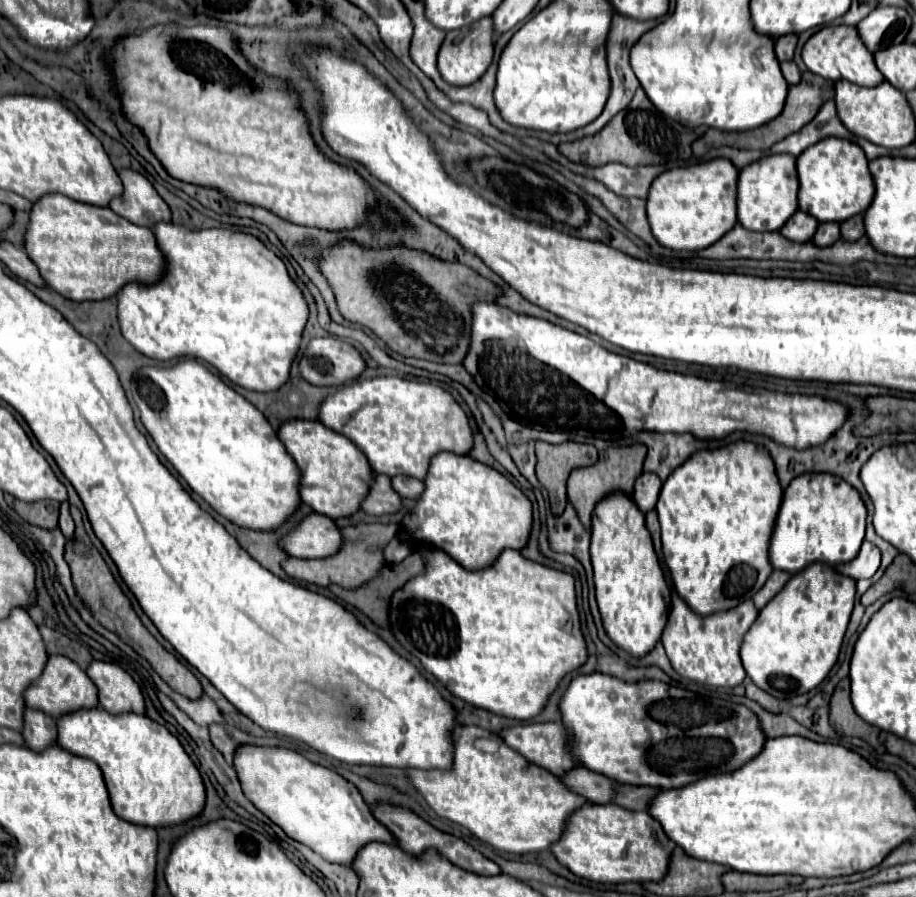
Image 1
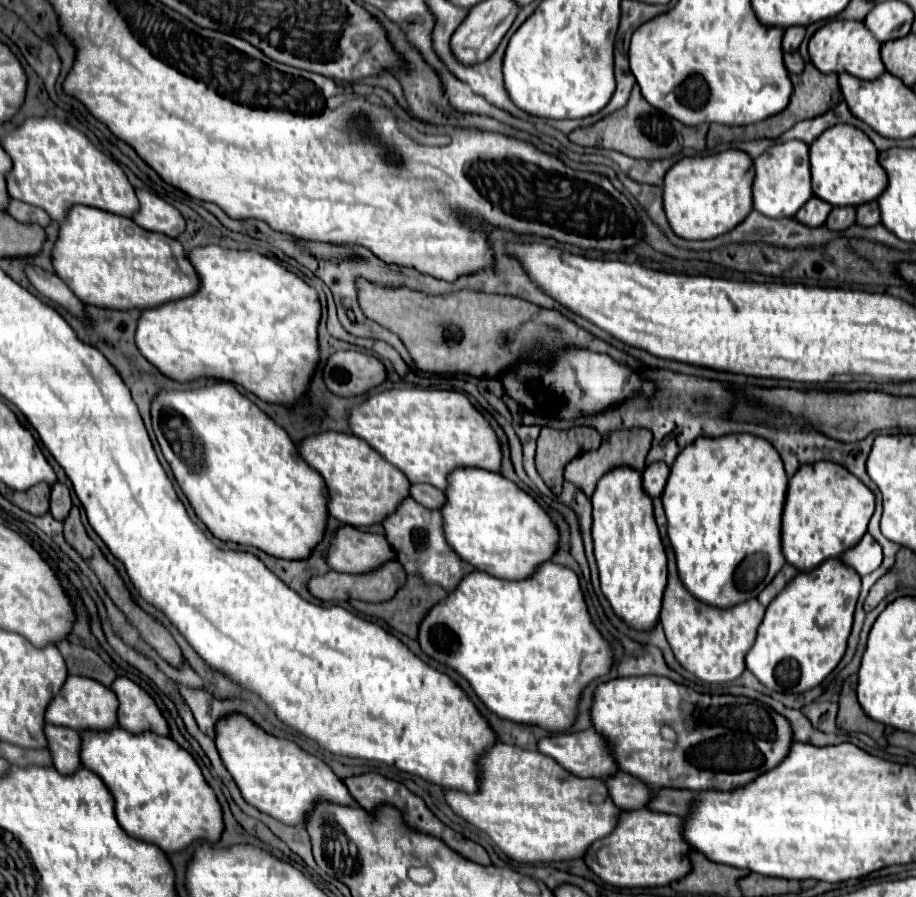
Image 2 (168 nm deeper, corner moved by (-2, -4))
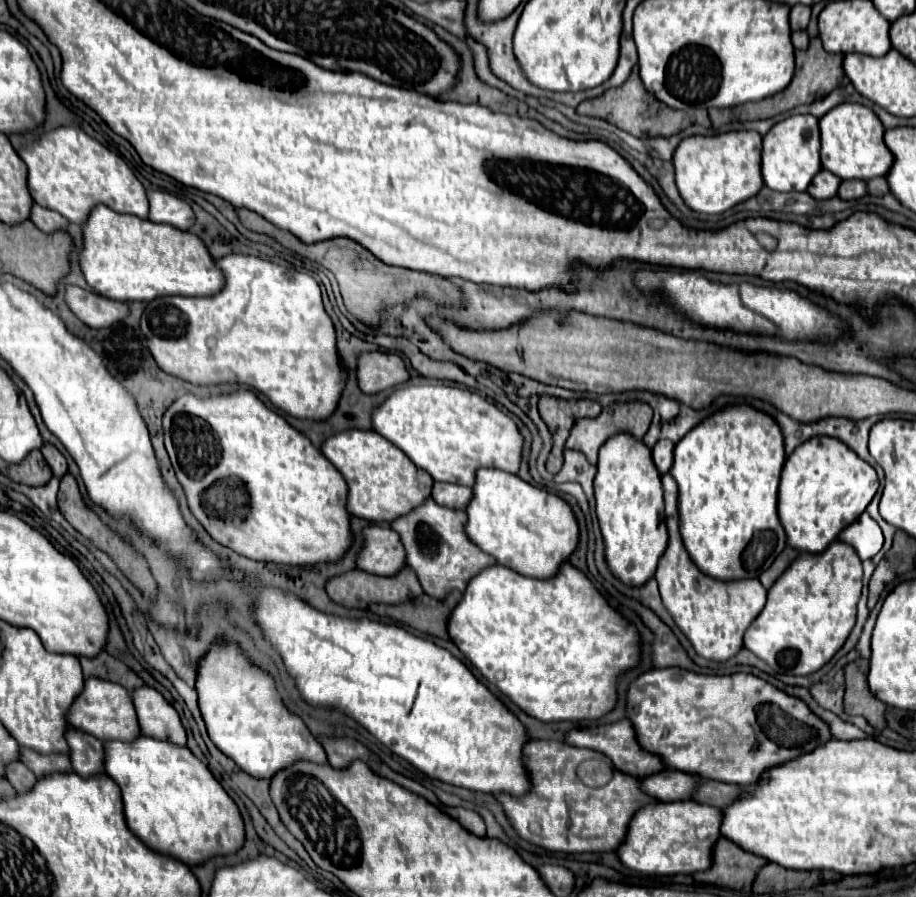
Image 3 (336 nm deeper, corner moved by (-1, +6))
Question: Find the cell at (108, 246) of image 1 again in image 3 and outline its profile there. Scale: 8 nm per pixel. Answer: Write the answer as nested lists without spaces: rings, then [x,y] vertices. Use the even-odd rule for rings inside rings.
[[[96,206],[84,224],[84,250],[80,254],[80,266],[86,282],[102,296],[122,302],[150,302],[162,296],[210,296],[218,294],[224,286],[222,270],[214,266],[206,244],[192,232],[182,232],[168,224],[154,224],[138,216],[116,214],[106,206]]]

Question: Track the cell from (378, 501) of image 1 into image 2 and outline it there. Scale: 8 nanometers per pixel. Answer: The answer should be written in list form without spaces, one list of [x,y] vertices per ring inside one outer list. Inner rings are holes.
[[[405,498],[395,512],[391,512],[383,522],[385,528],[385,538],[391,544],[391,548],[397,554],[397,560],[403,564],[405,572],[417,572],[425,582],[431,584],[441,584],[447,592],[459,584],[459,580],[473,572],[471,564],[463,562],[445,542],[443,530],[441,530],[441,512],[439,510],[429,510],[421,504],[417,504],[413,498]]]

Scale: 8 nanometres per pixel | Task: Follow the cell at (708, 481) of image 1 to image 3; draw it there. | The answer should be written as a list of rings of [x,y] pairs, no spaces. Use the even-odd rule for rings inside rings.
[[[746,404],[726,406],[720,412],[714,412],[676,444],[670,474],[678,482],[680,530],[690,558],[704,574],[718,580],[756,578],[768,570],[776,556],[786,548],[786,532],[776,512],[778,482],[784,460],[786,454],[778,422]]]

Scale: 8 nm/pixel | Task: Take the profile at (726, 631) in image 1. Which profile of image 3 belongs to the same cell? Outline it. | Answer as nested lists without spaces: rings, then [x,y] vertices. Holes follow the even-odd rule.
[[[668,474],[662,476],[664,484],[664,502],[666,502],[666,526],[668,526],[668,546],[658,562],[656,580],[660,586],[660,594],[664,600],[664,606],[672,614],[674,622],[680,626],[680,630],[688,636],[696,652],[708,660],[724,662],[738,654],[742,648],[742,636],[750,622],[762,612],[766,604],[766,588],[760,584],[758,578],[746,578],[746,580],[734,580],[734,582],[722,582],[712,576],[706,576],[698,570],[698,566],[688,556],[682,536],[680,536],[680,524],[678,524],[678,486],[674,478]]]

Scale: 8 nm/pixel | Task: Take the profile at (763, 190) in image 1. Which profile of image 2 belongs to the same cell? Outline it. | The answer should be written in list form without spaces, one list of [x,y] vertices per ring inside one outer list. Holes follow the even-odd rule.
[[[791,140],[767,148],[755,162],[753,180],[753,208],[767,218],[795,216],[795,212],[813,196],[811,194],[811,172],[809,172],[809,146]]]

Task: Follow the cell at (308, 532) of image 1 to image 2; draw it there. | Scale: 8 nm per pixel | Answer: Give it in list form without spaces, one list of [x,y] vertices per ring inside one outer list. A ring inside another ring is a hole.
[[[339,526],[325,554],[325,562],[333,570],[349,574],[363,574],[393,558],[395,552],[385,536],[361,532],[353,526]]]

